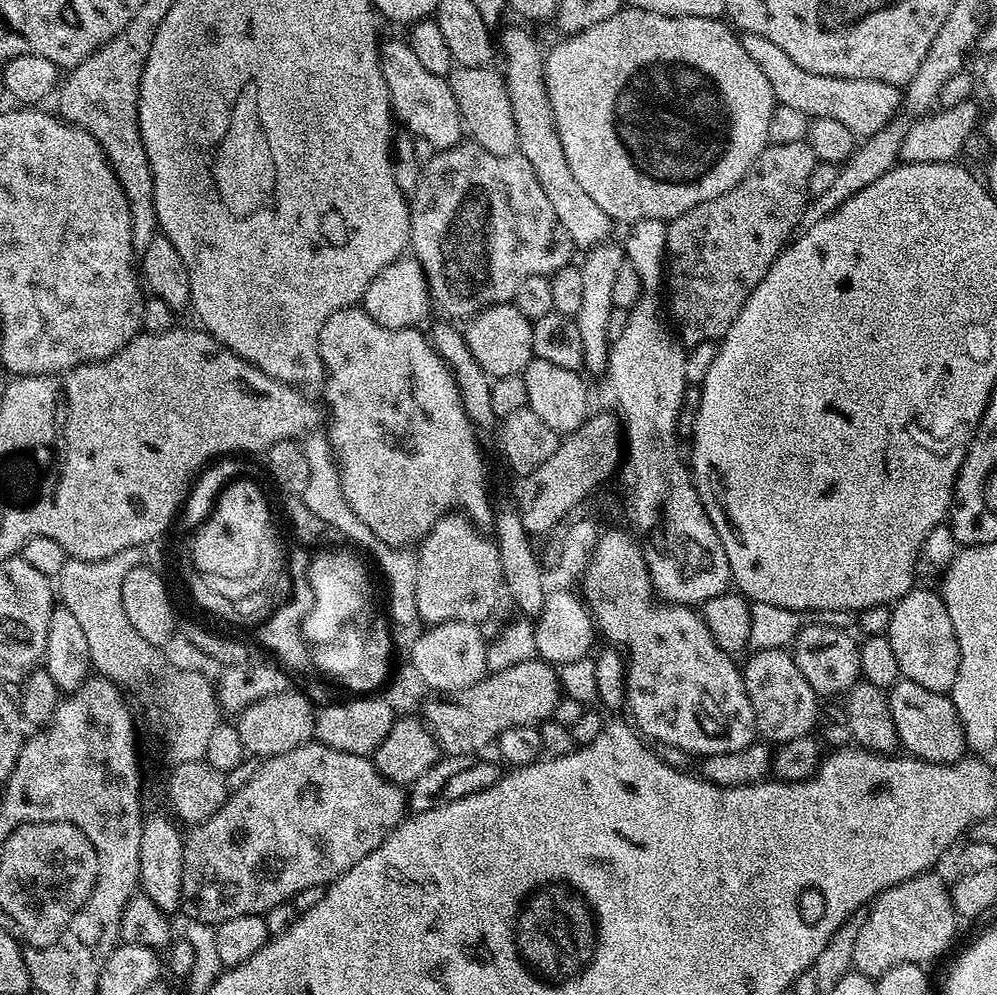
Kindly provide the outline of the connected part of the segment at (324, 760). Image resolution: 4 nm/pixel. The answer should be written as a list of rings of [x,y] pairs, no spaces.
[[[309,742],[298,746],[294,750],[286,750],[286,754],[278,754],[277,756],[269,756],[263,761],[258,770],[258,774],[254,774],[254,778],[250,778],[250,782],[246,782],[246,786],[235,789],[229,795],[228,801],[222,806],[222,810],[218,810],[218,814],[214,814],[210,819],[204,824],[197,824],[191,829],[192,833],[187,833],[184,836],[184,857],[182,858],[182,898],[184,903],[182,905],[182,912],[188,920],[197,920],[198,922],[208,923],[208,924],[221,924],[226,922],[226,918],[238,918],[238,914],[254,914],[259,916],[263,913],[269,912],[274,906],[279,904],[286,904],[295,901],[296,896],[302,890],[307,890],[310,886],[327,886],[332,883],[333,880],[337,880],[340,875],[346,870],[350,870],[350,866],[354,866],[358,862],[362,862],[362,858],[366,858],[366,854],[370,854],[376,847],[378,847],[390,833],[392,833],[396,827],[400,824],[400,821],[405,819],[406,816],[406,792],[403,787],[394,782],[390,782],[386,779],[381,772],[376,769],[375,763],[367,756],[359,756],[358,754],[346,754],[342,750],[334,750],[330,746],[319,742]]]

